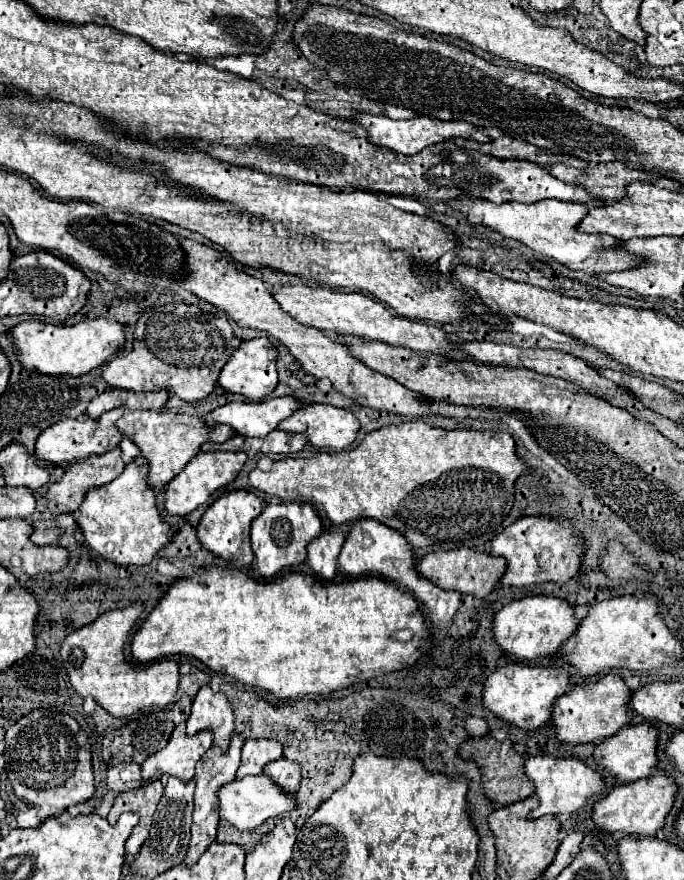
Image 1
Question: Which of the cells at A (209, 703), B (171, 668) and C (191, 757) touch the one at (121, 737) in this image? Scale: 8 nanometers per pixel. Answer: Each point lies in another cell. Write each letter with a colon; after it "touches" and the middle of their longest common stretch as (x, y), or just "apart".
A: touches (190, 710)
B: touches (144, 708)
C: touches (165, 745)

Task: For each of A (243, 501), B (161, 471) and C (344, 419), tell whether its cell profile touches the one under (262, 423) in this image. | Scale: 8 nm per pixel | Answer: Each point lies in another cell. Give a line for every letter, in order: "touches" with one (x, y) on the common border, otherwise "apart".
A: apart
B: touches (217, 425)
C: touches (290, 414)

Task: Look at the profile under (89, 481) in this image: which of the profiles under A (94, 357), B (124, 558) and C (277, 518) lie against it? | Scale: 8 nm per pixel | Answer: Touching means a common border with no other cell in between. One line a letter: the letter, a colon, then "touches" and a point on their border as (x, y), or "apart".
A: apart
B: touches (100, 486)
C: apart

